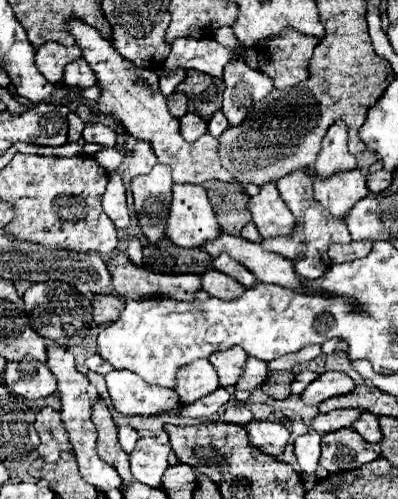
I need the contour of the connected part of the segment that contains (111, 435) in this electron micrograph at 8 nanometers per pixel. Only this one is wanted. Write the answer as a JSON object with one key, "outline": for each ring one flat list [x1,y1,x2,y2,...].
{"outline":[[96,397,94,405,92,405,92,421,98,431,96,451,98,451,100,459,106,461,108,465,112,465,118,471,118,475,122,477,122,481,134,481,134,477,130,473,128,455,124,453,124,449,118,443,118,427,114,423,108,407,104,405,102,397]]}

